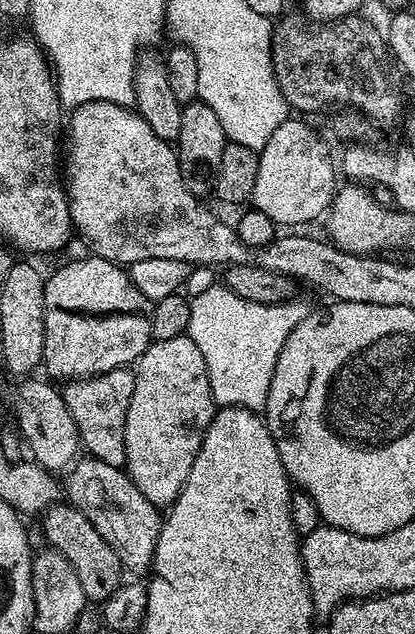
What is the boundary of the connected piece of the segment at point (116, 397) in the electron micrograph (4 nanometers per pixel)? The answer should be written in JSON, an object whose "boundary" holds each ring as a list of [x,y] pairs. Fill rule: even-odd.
{"boundary":[[[126,367],[110,373],[101,373],[98,377],[73,379],[64,386],[63,396],[67,403],[67,411],[71,411],[71,419],[75,419],[75,427],[81,436],[84,452],[88,456],[99,459],[103,463],[111,463],[111,467],[122,467],[127,459],[123,427],[127,427],[127,407],[131,407],[131,391],[135,391],[133,369]]]}

